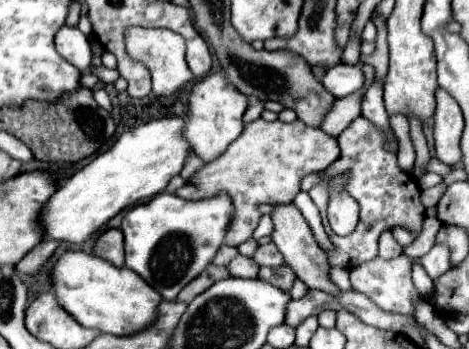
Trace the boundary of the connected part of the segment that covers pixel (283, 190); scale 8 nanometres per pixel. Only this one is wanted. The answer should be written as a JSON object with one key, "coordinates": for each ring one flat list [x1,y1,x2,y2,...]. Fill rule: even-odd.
{"coordinates":[[258,118,242,130,224,154,204,164,182,188,176,190,176,194,186,200,200,200,218,192,230,194,236,212,224,244,240,246,252,238,252,232,262,218,262,212,258,210,260,204,290,204,300,192,302,178,326,170,338,156,338,140,324,134,320,128,310,128,300,120,284,124,280,120,266,122]]}

